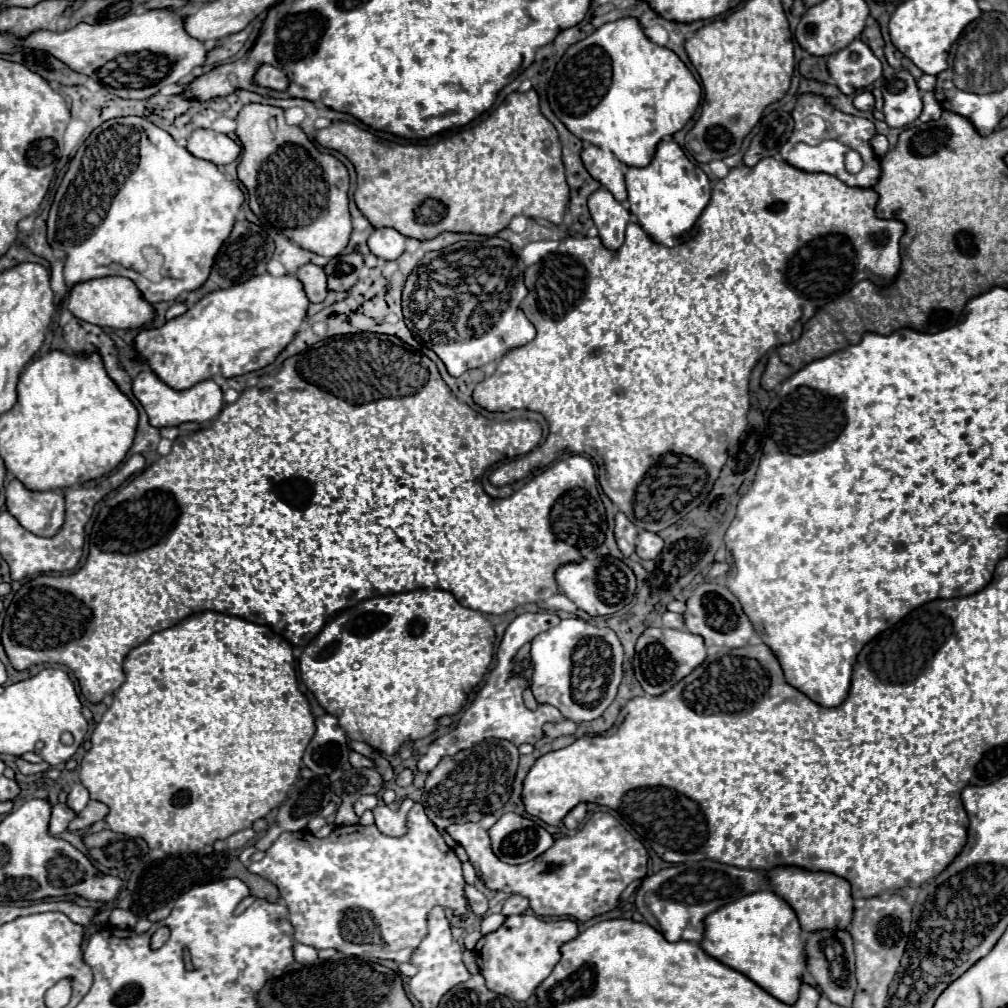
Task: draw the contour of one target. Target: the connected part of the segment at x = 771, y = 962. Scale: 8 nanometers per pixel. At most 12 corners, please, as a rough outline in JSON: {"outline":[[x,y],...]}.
{"outline":[[770,889],[706,915],[700,947],[784,1003],[806,971],[798,917]]}

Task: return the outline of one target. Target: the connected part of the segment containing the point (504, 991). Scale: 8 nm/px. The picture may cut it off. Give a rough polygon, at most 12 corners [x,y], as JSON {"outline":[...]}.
{"outline":[[506,917],[474,947],[486,987],[526,1001],[578,925]]}

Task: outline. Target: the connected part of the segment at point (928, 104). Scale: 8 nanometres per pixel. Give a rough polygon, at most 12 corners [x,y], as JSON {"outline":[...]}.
{"outline":[[934,91],[922,97],[920,121],[936,121],[942,115]]}

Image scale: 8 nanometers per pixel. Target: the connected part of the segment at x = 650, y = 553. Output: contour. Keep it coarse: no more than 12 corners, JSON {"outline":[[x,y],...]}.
{"outline":[[638,533],[636,555],[658,557],[664,541],[656,533]]}

